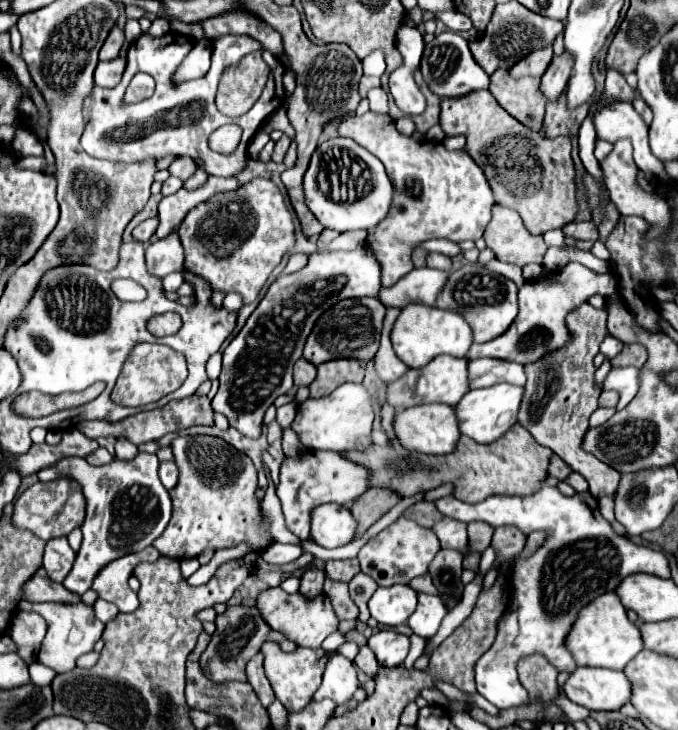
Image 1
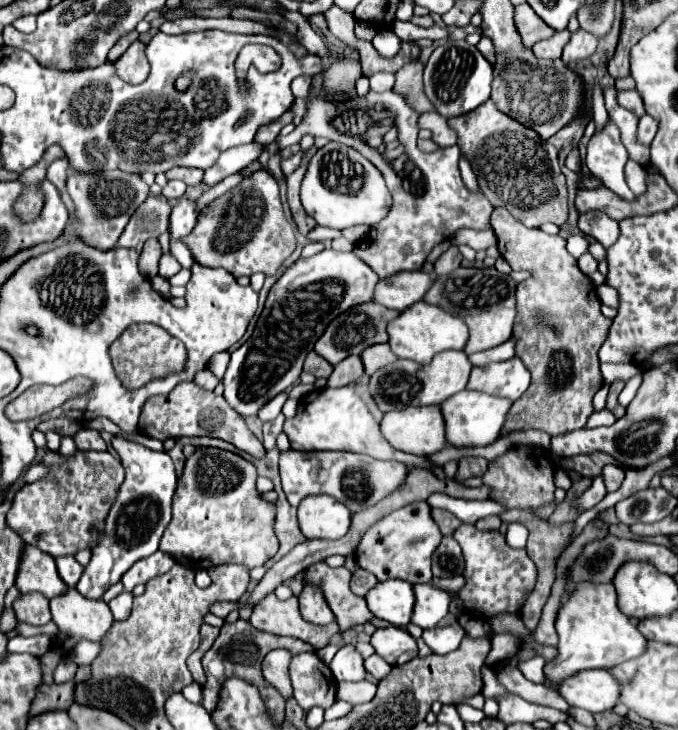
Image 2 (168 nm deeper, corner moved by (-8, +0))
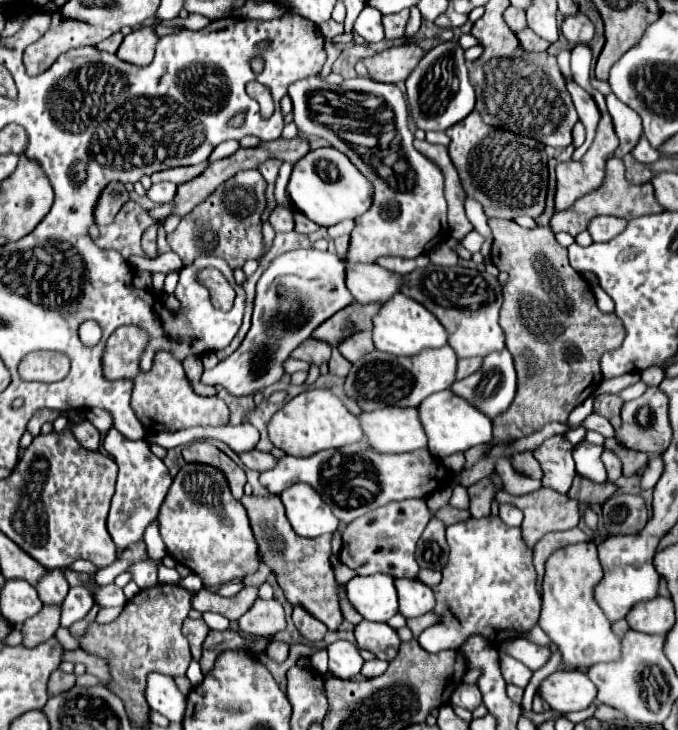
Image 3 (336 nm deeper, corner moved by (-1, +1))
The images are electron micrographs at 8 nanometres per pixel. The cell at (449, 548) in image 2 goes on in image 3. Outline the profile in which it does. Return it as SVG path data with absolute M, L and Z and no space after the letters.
M431 519L425 533L421 535L415 551L417 563L423 569L441 571L449 561L449 545L445 539L445 525L437 519Z

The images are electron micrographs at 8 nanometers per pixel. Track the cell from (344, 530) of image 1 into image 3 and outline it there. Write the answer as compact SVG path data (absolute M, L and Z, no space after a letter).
M305 483L285 489L281 501L287 509L289 523L301 537L319 537L339 529L339 519L333 515L331 507Z

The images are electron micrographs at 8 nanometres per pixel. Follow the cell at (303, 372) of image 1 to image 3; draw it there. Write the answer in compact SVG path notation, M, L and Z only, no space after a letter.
M311 337L307 341L303 341L293 351L293 359L303 359L309 365L317 365L317 367L321 367L323 363L327 363L329 355L331 355L331 347L327 343L323 343L323 341L315 341Z

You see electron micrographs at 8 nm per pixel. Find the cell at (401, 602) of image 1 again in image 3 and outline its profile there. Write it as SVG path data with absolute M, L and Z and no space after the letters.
M357 575L347 583L347 599L367 621L389 621L399 613L395 579L389 575Z

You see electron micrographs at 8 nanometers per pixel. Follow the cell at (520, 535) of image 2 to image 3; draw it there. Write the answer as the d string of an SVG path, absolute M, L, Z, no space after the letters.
M501 505L501 507L499 507L499 517L501 517L507 525L511 525L511 527L519 527L521 521L523 521L521 511L519 511L517 507L513 507L513 505Z

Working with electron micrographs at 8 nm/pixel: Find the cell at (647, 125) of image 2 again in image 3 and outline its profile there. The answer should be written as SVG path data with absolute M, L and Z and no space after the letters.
M641 135L641 139L637 141L637 147L633 147L631 155L639 161L639 163L653 163L659 159L659 151L655 151L649 141L645 139L645 135Z

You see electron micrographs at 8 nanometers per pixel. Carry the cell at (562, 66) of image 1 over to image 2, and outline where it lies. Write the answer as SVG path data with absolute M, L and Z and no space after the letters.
M580 28L580 30L572 32L570 42L568 42L568 44L566 44L566 48L564 48L562 60L564 60L566 64L570 64L570 62L574 62L574 60L588 58L588 56L596 50L596 46L598 46L596 36L592 36L590 32L586 32L586 30L582 30L582 28Z

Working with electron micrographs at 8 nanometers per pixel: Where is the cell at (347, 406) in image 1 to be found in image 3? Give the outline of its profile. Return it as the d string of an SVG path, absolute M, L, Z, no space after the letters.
M307 389L285 403L269 421L269 439L275 447L293 457L309 457L323 449L339 449L365 439L359 417L353 415L343 401L329 389Z

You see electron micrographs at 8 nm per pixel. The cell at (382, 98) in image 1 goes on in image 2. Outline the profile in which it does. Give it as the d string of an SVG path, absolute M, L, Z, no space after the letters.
M376 72L370 76L370 88L376 92L384 92L394 86L394 74L390 72Z

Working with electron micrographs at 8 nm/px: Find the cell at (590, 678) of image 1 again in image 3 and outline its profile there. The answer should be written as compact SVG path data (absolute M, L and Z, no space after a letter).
M555 671L541 683L539 691L549 707L559 713L583 711L597 695L597 687L583 671Z

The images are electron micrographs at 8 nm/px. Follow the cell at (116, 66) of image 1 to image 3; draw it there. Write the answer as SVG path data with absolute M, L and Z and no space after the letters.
M143 27L143 29L137 29L133 33L129 33L119 51L117 51L117 57L121 61L127 61L127 63L133 63L133 65L139 65L139 67L145 67L153 61L153 55L155 55L155 45L157 45L159 37L153 33L151 27Z

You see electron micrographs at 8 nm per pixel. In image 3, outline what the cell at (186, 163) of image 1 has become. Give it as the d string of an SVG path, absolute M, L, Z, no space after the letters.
M207 161L201 163L201 165L195 165L195 167L175 167L175 169L167 169L167 171L161 171L161 173L153 173L151 175L151 181L153 183L171 181L175 185L181 185L181 183L187 183L189 179L195 179L197 175L201 175L205 167L207 167Z

